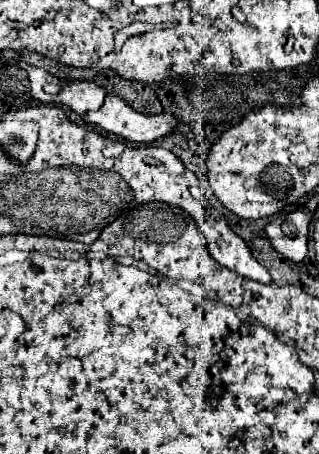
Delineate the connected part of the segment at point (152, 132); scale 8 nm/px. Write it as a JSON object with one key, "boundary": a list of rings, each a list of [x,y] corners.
{"boundary":[[[108,94],[100,110],[90,110],[88,114],[84,114],[84,120],[140,144],[150,144],[158,138],[164,138],[176,124],[174,118],[168,114],[140,114],[116,94]]]}

